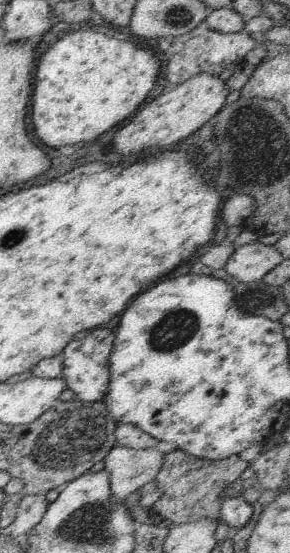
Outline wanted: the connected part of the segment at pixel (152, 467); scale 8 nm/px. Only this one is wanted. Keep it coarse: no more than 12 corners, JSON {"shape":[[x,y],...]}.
{"shape":[[114,446],[104,458],[113,502],[157,479],[165,453]]}

